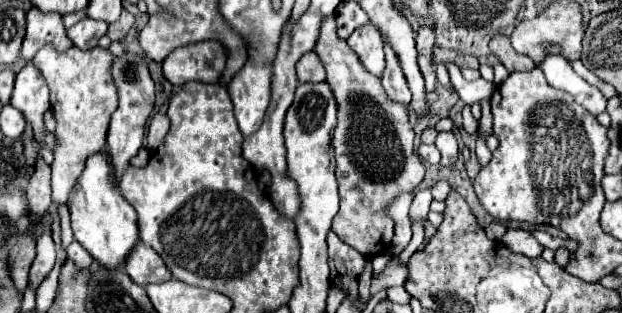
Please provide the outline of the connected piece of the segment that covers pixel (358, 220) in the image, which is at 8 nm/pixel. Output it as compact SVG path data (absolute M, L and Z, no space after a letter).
M327 16L319 28L315 54L325 66L327 84L337 102L337 128L333 132L333 148L337 160L337 182L341 208L333 218L331 230L363 256L375 256L389 250L393 238L393 222L387 206L403 192L413 192L425 176L421 158L413 152L413 126L409 110L401 102L387 98L379 78L369 74L347 42L335 34L335 18Z

